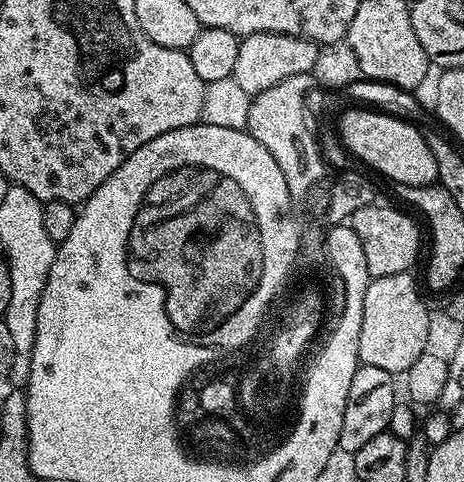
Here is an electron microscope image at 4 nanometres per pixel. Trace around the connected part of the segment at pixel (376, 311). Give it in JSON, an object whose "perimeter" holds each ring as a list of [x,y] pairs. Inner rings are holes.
{"perimeter":[[[401,272],[400,274],[388,274],[388,278],[371,279],[368,290],[364,294],[364,322],[360,322],[360,350],[358,351],[358,359],[361,363],[368,366],[380,366],[380,370],[388,370],[391,374],[405,374],[412,366],[412,362],[416,362],[416,358],[420,358],[420,354],[425,352],[425,344],[428,342],[429,320],[431,309],[426,309],[426,304],[422,301],[422,296],[418,293],[418,284],[413,280],[410,272]]]}

